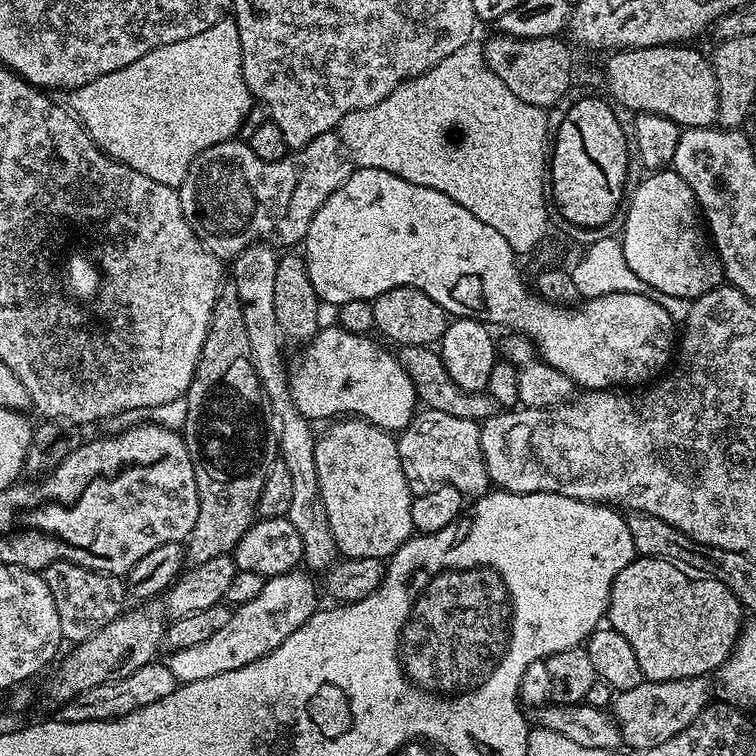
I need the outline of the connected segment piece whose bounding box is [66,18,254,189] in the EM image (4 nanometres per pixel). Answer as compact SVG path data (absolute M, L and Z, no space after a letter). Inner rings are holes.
M225 18L218 21L214 26L210 26L210 30L202 30L202 34L194 34L194 38L182 38L182 42L170 42L166 46L158 46L154 50L150 50L150 54L138 58L138 62L130 62L130 66L122 66L122 70L114 70L114 74L102 74L98 78L94 78L94 82L86 82L86 86L71 89L67 93L66 104L76 119L83 124L85 130L92 135L96 145L110 159L130 166L130 170L138 170L138 174L146 174L146 178L154 178L154 182L162 182L166 186L179 189L180 183L186 178L186 170L190 170L190 162L194 162L194 158L198 154L202 154L202 150L206 150L218 142L233 139L239 133L236 131L242 126L245 127L248 113L254 107L254 97L251 90L246 86L241 70L242 46L238 38L238 26L235 19Z

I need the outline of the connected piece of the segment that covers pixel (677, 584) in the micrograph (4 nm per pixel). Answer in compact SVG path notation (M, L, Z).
M637 556L622 569L618 578L614 578L614 586L608 599L607 623L630 646L634 646L634 654L638 657L638 666L642 666L645 680L666 682L667 680L695 680L707 677L707 672L715 673L728 660L728 655L736 647L736 639L740 637L742 627L742 605L740 599L722 582L705 580L683 572L665 560Z

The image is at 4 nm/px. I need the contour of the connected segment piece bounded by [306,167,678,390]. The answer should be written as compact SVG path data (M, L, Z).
M357 167L349 174L348 180L342 182L342 186L338 186L338 190L334 190L334 194L330 194L330 198L326 198L326 202L320 207L318 214L314 214L306 237L307 244L306 263L310 282L315 284L317 293L322 294L325 301L343 302L352 299L373 301L381 292L394 290L398 284L418 286L422 291L428 292L430 298L434 298L438 302L438 306L450 310L453 317L482 318L484 323L489 326L509 324L507 327L511 331L523 333L526 338L538 342L539 359L543 360L545 364L555 364L558 370L562 370L566 374L566 378L578 382L579 387L581 384L581 389L584 390L616 390L627 385L624 384L627 380L649 379L648 381L651 381L653 379L652 372L658 371L660 364L666 363L665 365L667 365L669 363L670 350L675 349L678 344L677 321L673 320L666 310L662 310L660 303L651 295L642 292L638 294L606 294L589 299L579 306L557 306L551 300L545 300L539 295L533 294L530 288L530 293L528 293L528 288L524 285L523 278L520 277L520 268L516 265L517 253L513 252L510 245L507 244L506 238L502 238L502 234L491 229L490 226L486 226L486 222L482 222L482 218L474 218L474 214L470 214L466 210L466 206L458 206L458 202L454 202L454 198L446 198L442 194L442 190L430 190L426 186L406 182L402 178L398 178L398 174L390 174L386 170Z

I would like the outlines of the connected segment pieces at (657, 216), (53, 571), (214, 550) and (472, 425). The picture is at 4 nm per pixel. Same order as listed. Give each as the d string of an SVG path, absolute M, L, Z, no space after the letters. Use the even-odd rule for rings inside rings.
M656 170L648 174L648 177L633 192L631 189L630 199L627 201L623 216L622 243L626 266L630 266L630 270L634 270L634 274L638 274L638 278L642 278L642 282L646 282L646 286L653 293L670 294L674 298L682 298L691 302L712 288L721 287L720 257L716 255L705 225L702 223L695 194L677 172Z
M56 560L42 570L46 586L54 598L58 610L60 634L69 645L81 644L86 638L98 634L110 622L117 620L125 611L126 584L121 577L109 576L107 572L89 572L87 568L68 560Z
M231 282L221 287L214 302L206 342L186 393L186 422L182 435L198 482L198 522L194 522L194 530L186 541L186 556L192 564L201 564L210 562L215 556L229 555L242 534L246 534L257 515L256 503L266 482L266 470L278 458L278 436L270 419L264 388L252 365L242 302L238 302L238 290Z
M433 408L420 410L399 433L396 445L406 482L414 494L429 492L443 484L454 486L465 498L483 496L489 491L477 421L454 418L454 414L442 414Z

